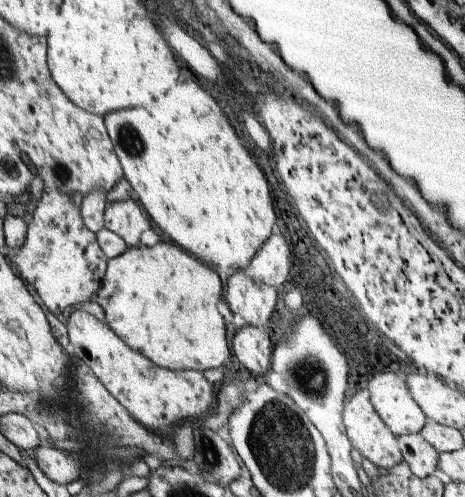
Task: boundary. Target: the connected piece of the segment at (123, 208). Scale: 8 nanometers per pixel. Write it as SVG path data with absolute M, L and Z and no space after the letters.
M130 198L105 202L104 226L121 236L128 246L140 246L140 236L150 229L150 222L141 205Z

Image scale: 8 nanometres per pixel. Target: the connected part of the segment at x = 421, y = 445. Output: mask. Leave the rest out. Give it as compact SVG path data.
M410 434L397 437L397 444L403 460L418 478L433 475L438 468L440 453L434 446L424 440L422 434Z

